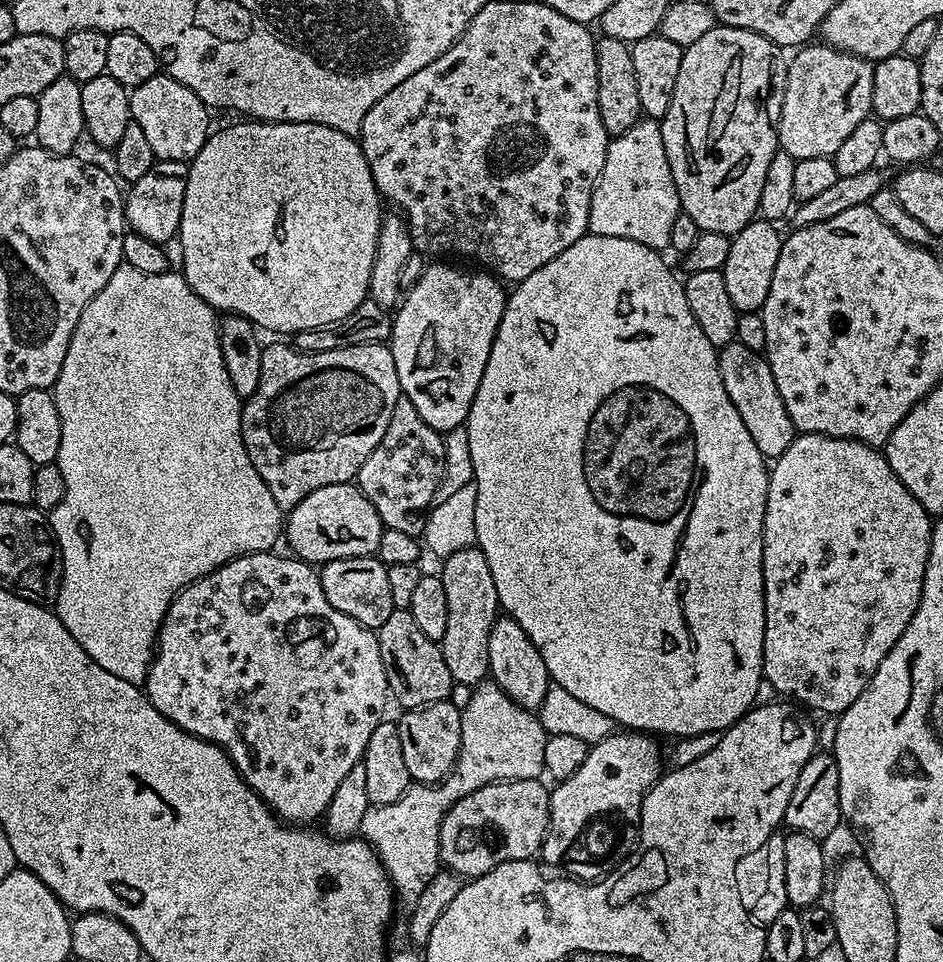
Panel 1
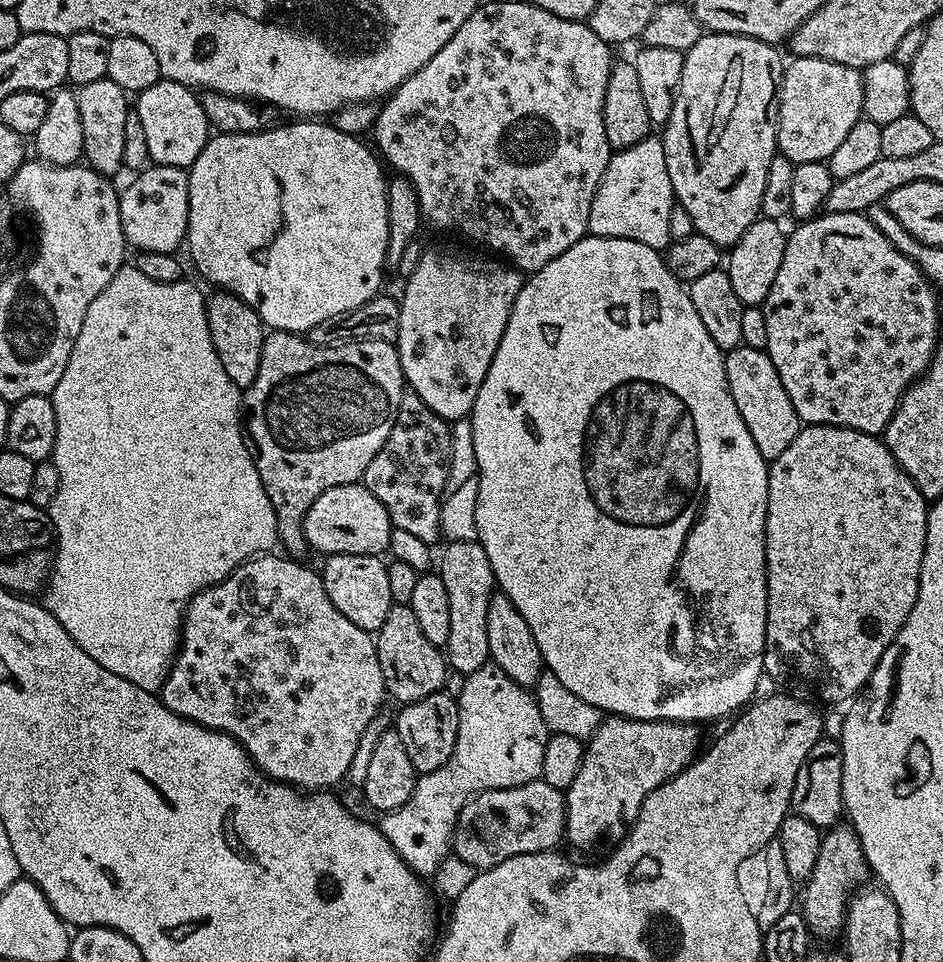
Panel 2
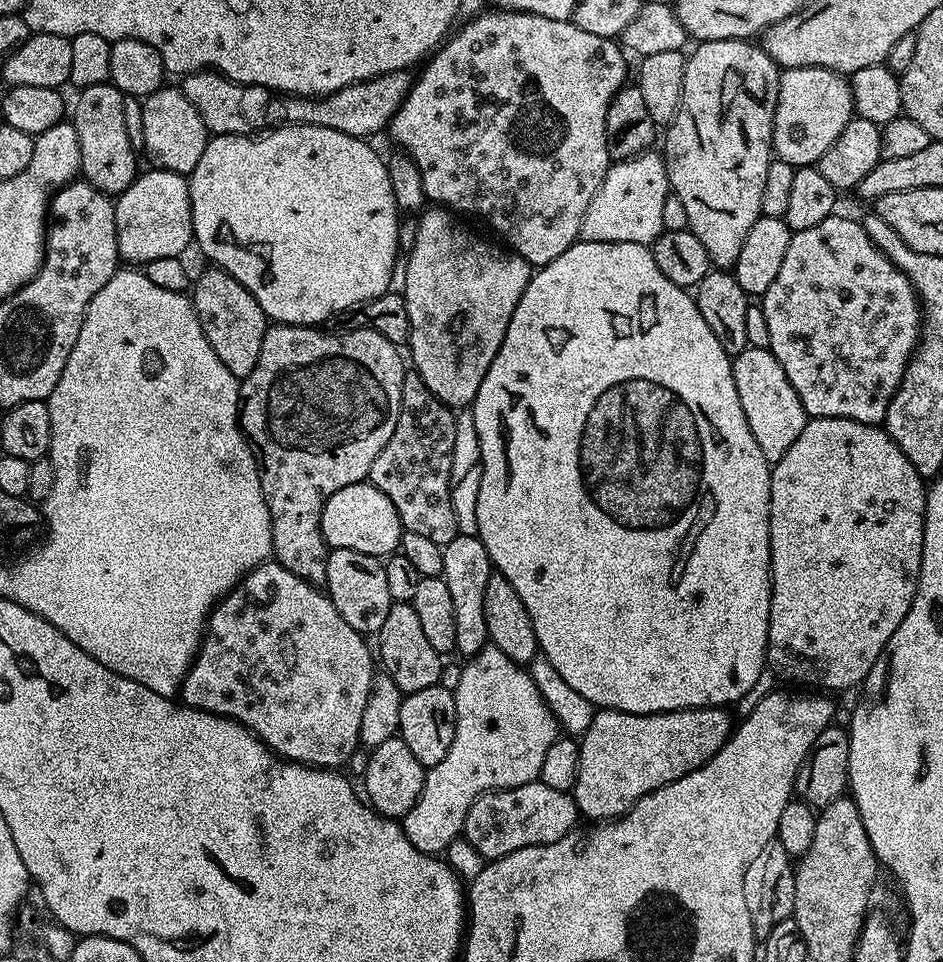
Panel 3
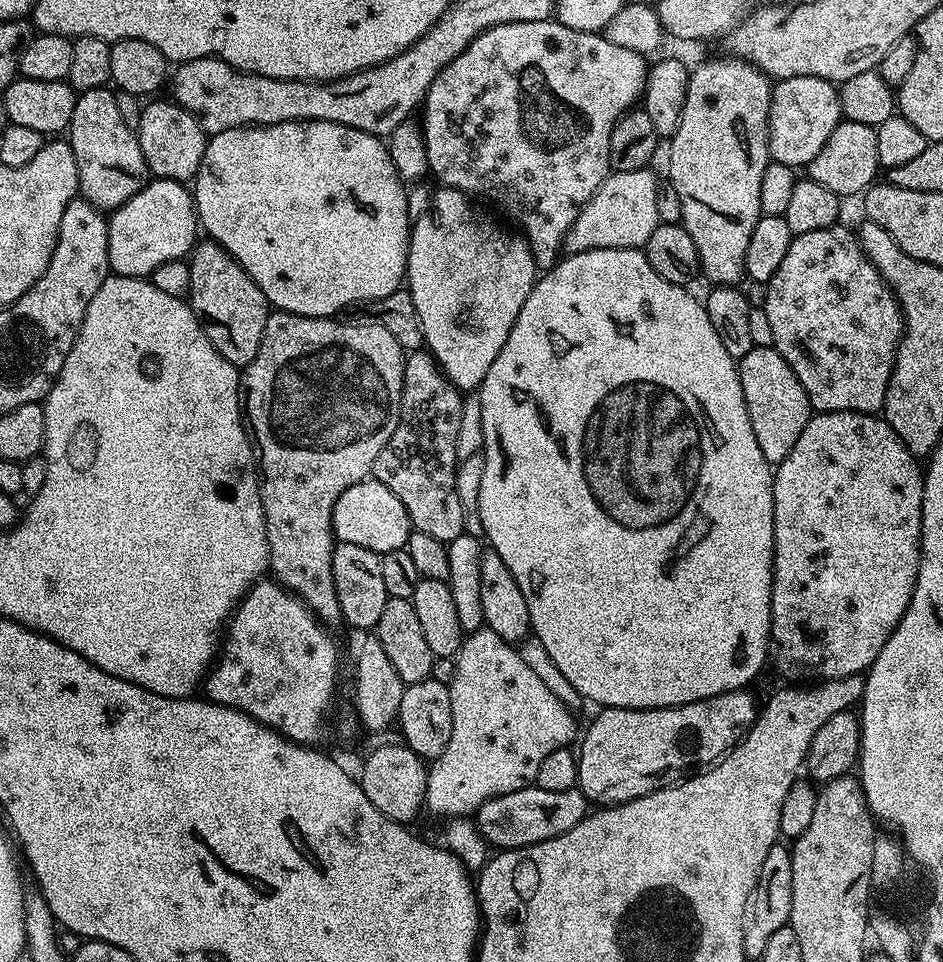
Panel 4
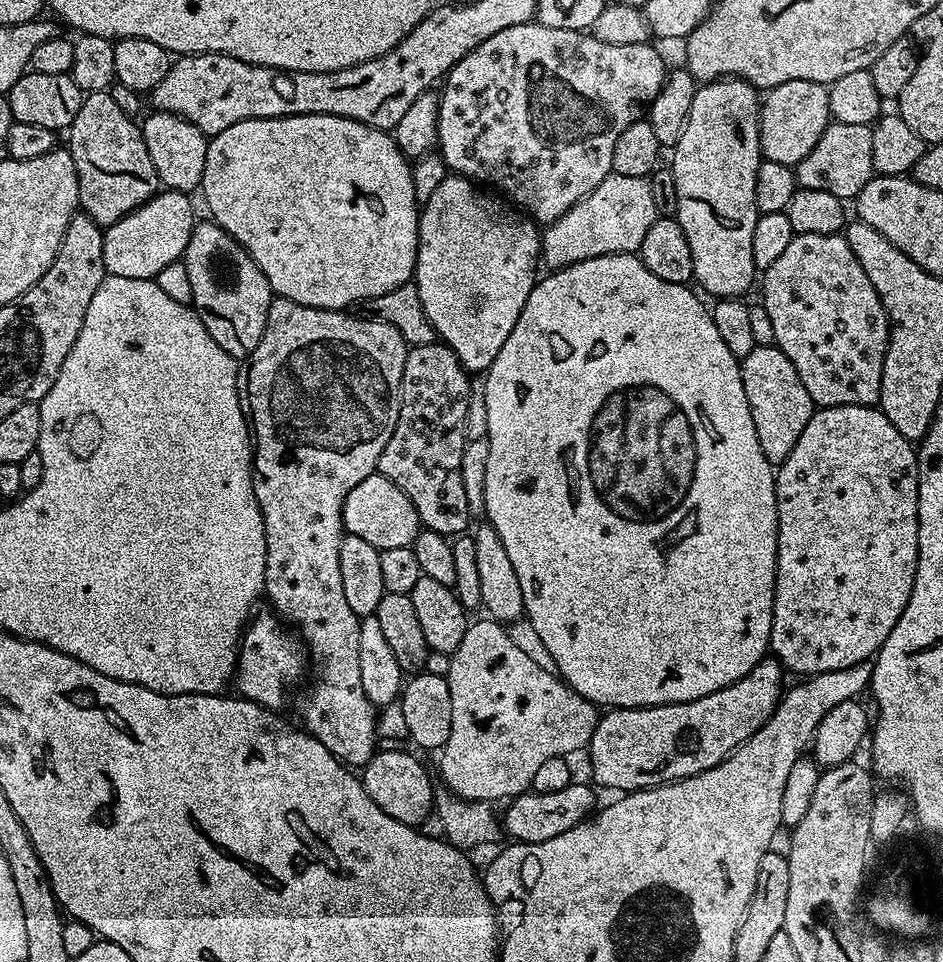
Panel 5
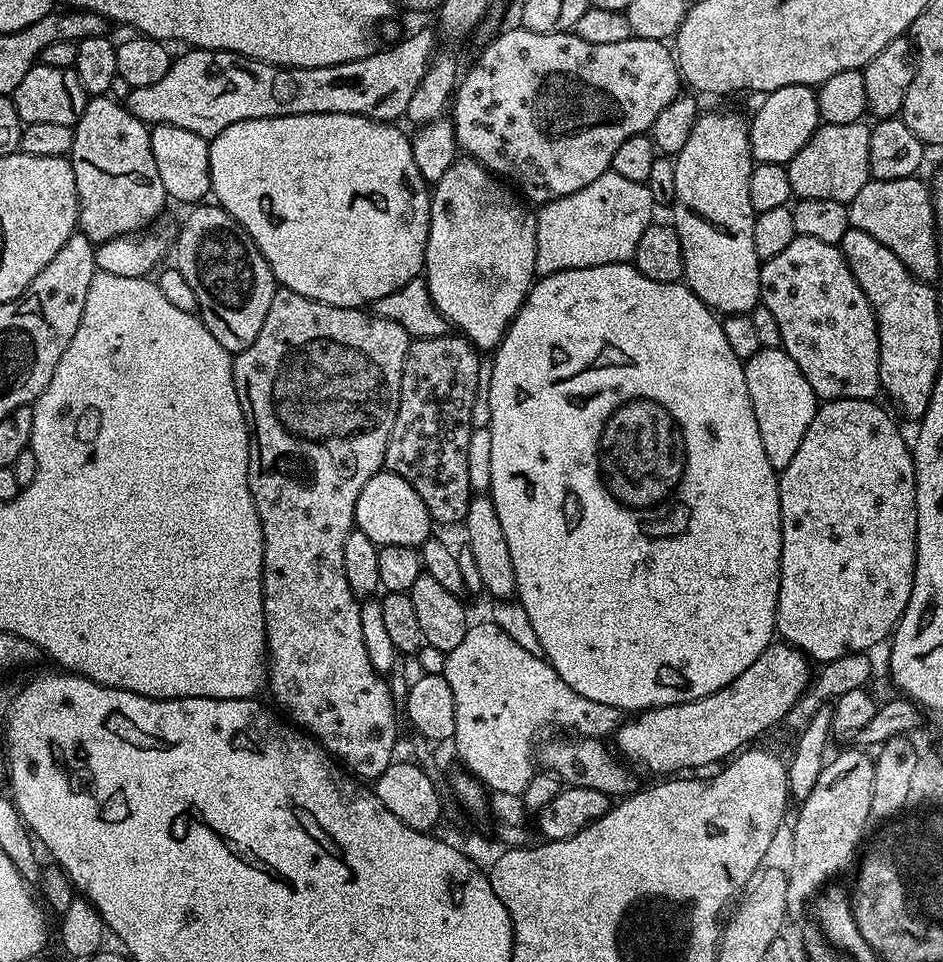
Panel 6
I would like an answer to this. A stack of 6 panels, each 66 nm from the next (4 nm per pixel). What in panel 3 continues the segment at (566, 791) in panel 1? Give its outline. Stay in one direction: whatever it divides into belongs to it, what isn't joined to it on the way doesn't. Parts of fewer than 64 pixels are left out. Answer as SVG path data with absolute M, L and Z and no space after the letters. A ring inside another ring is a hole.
M720 706L655 712L649 716L619 712L613 708L597 711L580 744L580 773L574 789L579 815L596 820L592 822L611 822L627 812L645 792L652 792L669 780L701 768L718 754L734 731L734 720L724 712L727 711ZM628 772L637 772L644 776L644 781L628 784L632 780ZM599 784L612 785L596 788Z

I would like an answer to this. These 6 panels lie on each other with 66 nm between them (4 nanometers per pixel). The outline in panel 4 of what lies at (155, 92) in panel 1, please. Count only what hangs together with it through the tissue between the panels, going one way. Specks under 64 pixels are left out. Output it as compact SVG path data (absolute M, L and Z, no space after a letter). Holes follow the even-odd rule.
M171 98L155 100L148 102L153 104L143 105L141 121L134 129L142 146L142 154L148 163L149 173L161 180L191 181L200 168L202 154L206 150L209 137L194 118L194 114L190 114L190 110L186 110Z

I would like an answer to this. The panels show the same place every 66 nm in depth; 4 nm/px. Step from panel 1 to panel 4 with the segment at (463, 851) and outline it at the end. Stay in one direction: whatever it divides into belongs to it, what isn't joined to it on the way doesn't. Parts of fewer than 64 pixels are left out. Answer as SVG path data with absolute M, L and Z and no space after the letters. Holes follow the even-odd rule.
M529 786L490 798L476 811L474 819L480 833L493 849L525 848L550 838L558 838L558 834L566 834L578 826L578 822L589 815L588 800L589 797L579 787L570 790L542 790Z

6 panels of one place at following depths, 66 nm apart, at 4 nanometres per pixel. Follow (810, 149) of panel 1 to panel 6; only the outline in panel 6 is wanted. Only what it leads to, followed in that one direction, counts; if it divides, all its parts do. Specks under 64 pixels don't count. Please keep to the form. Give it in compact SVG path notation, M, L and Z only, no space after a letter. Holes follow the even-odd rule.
M807 84L798 86L782 86L778 90L767 93L763 97L760 109L750 116L748 125L748 141L752 147L752 159L756 164L788 165L810 142L810 138L820 127L820 111L816 101L816 92Z

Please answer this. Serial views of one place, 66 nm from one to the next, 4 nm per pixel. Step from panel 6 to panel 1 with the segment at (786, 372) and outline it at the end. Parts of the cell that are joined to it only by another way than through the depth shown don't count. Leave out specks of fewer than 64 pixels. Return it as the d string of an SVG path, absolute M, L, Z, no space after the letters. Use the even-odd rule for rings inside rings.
M735 342L719 349L718 355L722 386L726 386L726 394L730 394L734 410L738 410L746 431L750 438L754 438L754 446L758 446L766 458L782 455L798 433L790 422L790 414L786 414L786 402L782 402L782 394L778 394L778 386L774 383L774 374L770 374L767 359L761 353Z

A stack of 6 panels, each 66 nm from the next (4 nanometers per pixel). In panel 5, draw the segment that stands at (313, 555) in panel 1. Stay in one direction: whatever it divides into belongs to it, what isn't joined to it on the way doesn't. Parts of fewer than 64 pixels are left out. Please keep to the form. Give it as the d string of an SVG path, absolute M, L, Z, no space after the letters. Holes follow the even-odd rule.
M373 474L362 478L350 494L346 494L344 508L342 510L344 530L349 536L357 536L370 546L379 548L393 548L394 546L410 546L416 541L416 536L422 531L422 525L418 518L418 510L414 510L414 502L390 478L379 474Z

